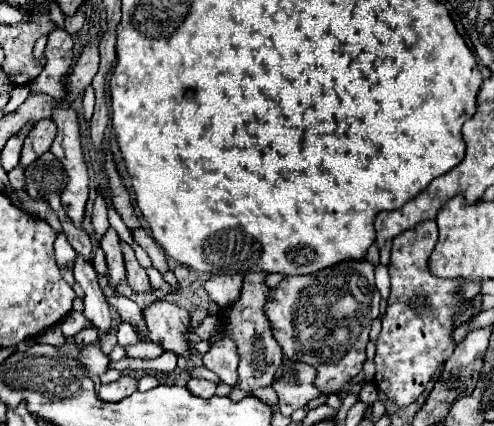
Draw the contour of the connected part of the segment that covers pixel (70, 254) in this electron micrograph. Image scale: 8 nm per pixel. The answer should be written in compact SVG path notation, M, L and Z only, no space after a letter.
M64 232L58 234L58 238L56 238L56 242L54 242L54 250L56 250L58 266L64 266L64 264L70 264L70 266L72 266L72 260L76 258L76 252L74 252L74 248L68 244Z

